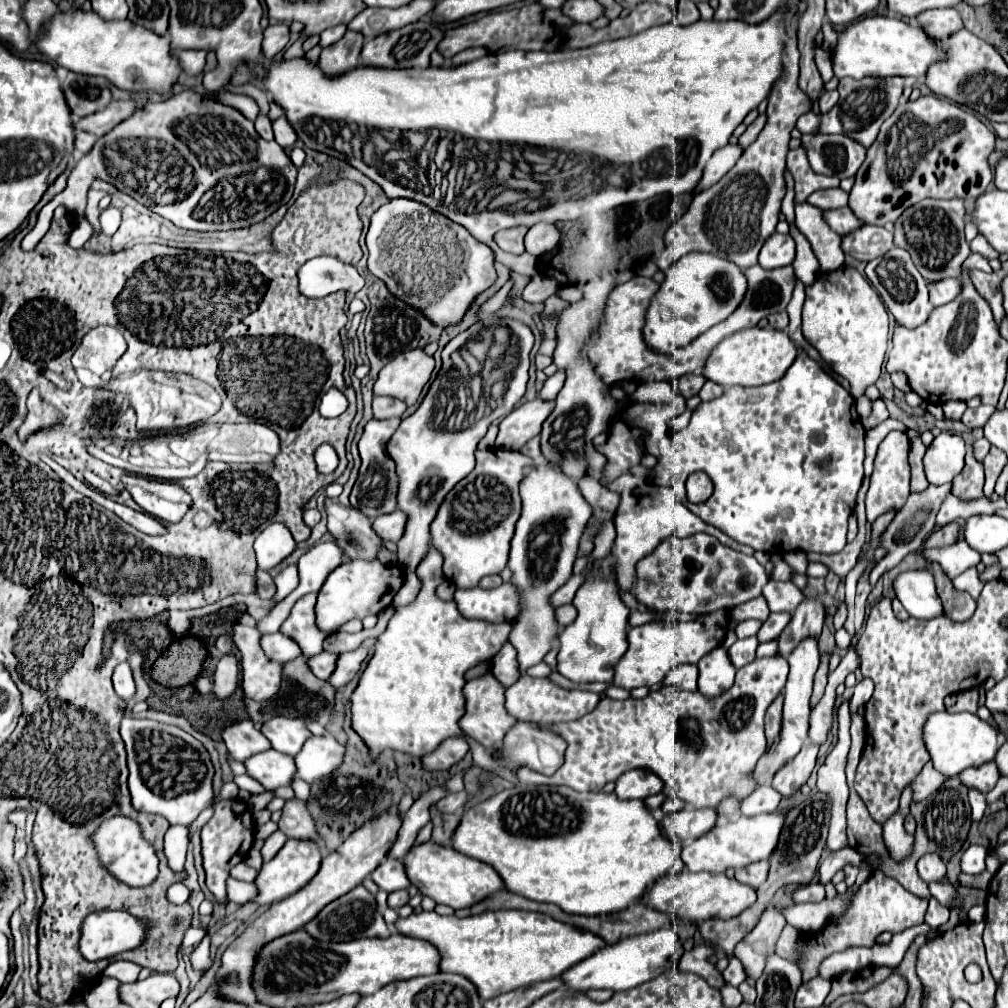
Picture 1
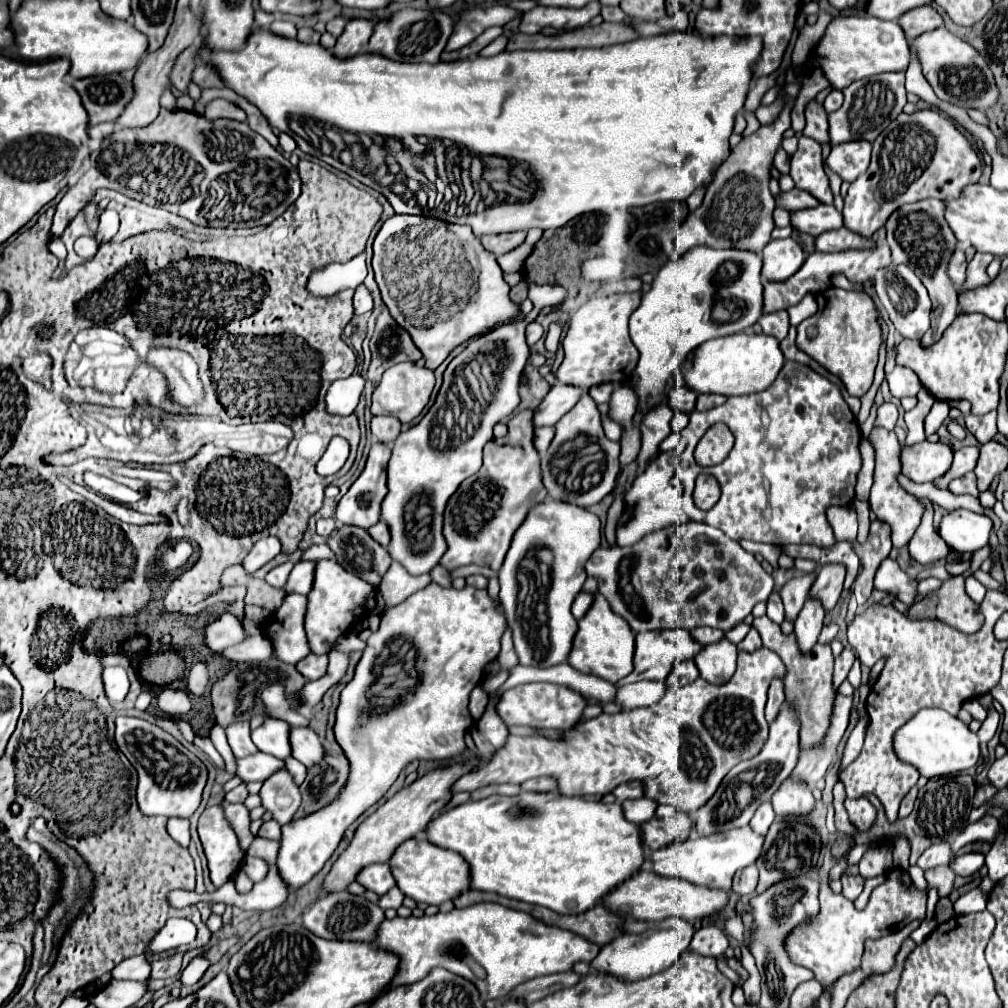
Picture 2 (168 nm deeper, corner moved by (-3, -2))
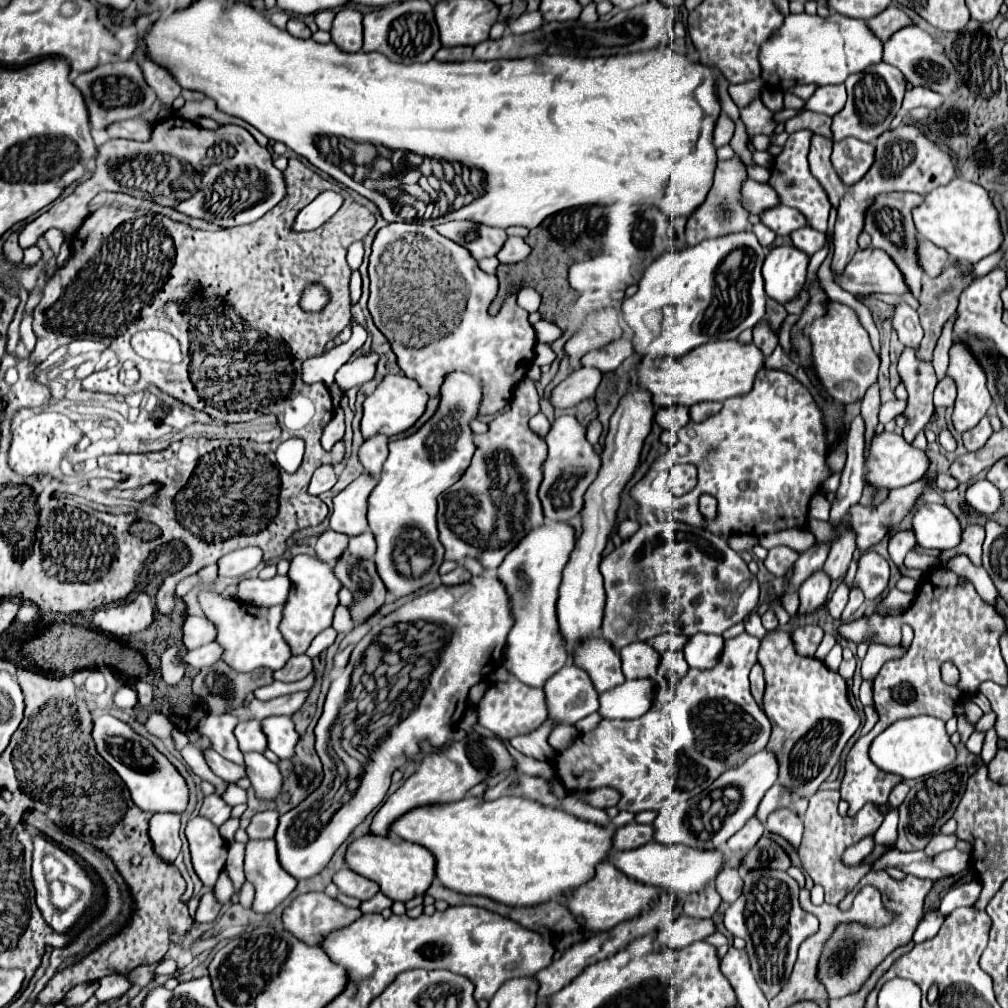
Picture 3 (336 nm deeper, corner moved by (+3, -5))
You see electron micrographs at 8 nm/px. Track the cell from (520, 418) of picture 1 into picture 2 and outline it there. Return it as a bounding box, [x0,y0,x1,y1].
[535,384,587,426]

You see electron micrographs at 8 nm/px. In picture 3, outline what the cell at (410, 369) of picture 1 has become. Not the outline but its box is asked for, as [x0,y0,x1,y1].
[361,375,429,439]

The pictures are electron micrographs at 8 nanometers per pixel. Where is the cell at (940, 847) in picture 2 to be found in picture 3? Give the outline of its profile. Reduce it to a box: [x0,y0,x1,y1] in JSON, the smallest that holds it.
[925,833,957,857]

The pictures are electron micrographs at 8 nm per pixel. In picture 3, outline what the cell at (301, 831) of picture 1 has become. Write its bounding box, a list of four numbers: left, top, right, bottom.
[245,753,283,801]

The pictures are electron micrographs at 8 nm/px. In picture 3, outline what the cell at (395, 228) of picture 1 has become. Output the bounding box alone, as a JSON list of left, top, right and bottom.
[369,223,535,415]

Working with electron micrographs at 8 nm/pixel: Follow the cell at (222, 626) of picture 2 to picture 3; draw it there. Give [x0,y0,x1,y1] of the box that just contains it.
[183,615,215,649]

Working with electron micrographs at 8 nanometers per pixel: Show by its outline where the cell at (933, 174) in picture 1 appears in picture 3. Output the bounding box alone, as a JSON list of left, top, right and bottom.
[831,125,957,271]

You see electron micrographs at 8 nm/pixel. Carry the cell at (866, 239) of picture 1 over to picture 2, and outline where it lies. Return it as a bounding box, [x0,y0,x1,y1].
[815,228,873,252]

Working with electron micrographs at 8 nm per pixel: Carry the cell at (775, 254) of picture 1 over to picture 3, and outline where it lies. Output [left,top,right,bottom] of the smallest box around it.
[763,245,809,303]

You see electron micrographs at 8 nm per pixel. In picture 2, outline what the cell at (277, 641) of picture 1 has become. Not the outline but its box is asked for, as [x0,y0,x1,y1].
[219,634,273,662]

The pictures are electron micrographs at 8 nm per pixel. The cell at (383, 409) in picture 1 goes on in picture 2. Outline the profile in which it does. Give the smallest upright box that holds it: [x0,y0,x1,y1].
[371,416,401,444]

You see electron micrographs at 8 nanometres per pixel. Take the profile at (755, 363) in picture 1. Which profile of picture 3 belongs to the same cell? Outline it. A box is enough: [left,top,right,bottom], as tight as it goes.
[637,341,765,407]

